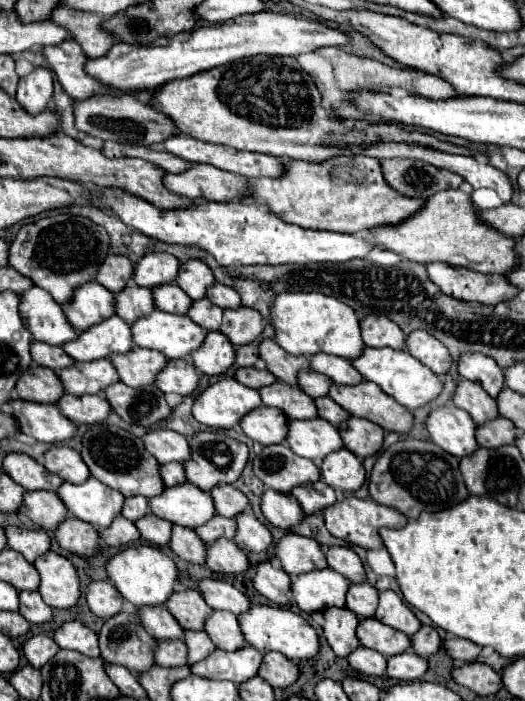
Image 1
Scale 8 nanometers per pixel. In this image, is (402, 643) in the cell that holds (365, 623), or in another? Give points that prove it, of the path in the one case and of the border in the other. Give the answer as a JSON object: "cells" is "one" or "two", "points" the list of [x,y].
{"cells":"one","points":[[391,648]]}

